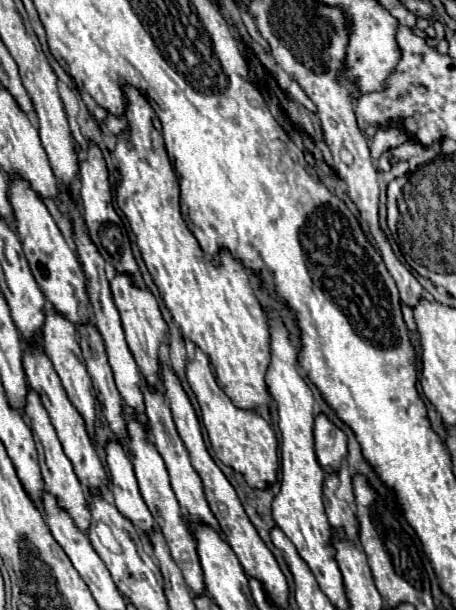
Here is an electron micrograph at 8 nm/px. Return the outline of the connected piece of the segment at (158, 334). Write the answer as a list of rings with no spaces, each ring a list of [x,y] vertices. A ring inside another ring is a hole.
[[[116,271],[114,279],[110,281],[110,289],[114,295],[114,303],[116,303],[120,317],[122,317],[122,327],[126,333],[128,347],[130,347],[130,351],[140,367],[140,373],[148,385],[158,385],[158,381],[160,381],[160,377],[158,377],[158,369],[160,369],[158,353],[160,353],[160,345],[168,343],[168,331],[166,331],[166,323],[160,315],[158,303],[154,299],[152,291],[148,287],[140,287],[130,273]]]

